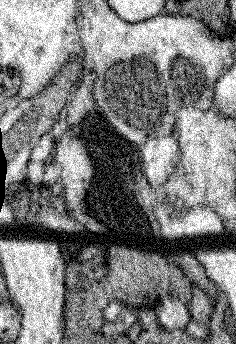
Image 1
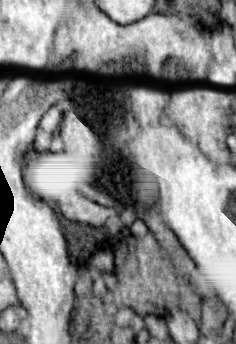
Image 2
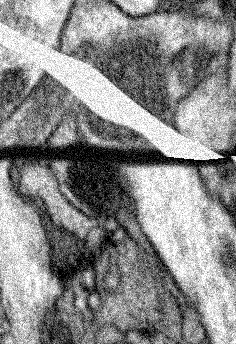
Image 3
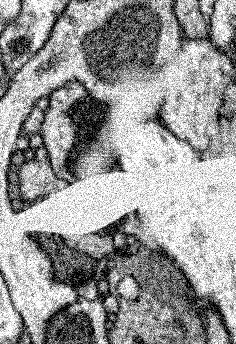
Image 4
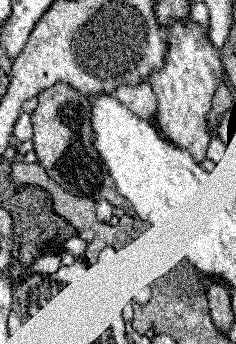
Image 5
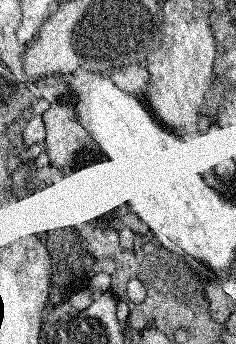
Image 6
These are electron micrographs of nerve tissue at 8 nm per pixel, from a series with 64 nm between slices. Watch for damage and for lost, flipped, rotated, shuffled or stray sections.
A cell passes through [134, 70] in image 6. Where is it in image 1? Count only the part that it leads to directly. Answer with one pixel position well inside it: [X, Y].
[160, 158]

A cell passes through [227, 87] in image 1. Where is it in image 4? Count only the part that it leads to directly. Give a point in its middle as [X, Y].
[224, 24]

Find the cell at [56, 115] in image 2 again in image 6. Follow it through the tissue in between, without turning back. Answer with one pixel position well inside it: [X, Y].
[33, 132]

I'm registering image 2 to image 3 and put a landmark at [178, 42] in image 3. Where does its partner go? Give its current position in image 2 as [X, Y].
[164, 49]

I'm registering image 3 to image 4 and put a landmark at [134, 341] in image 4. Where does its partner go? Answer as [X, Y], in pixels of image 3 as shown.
[120, 335]

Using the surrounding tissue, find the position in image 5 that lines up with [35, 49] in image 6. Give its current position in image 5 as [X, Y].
[33, 54]

